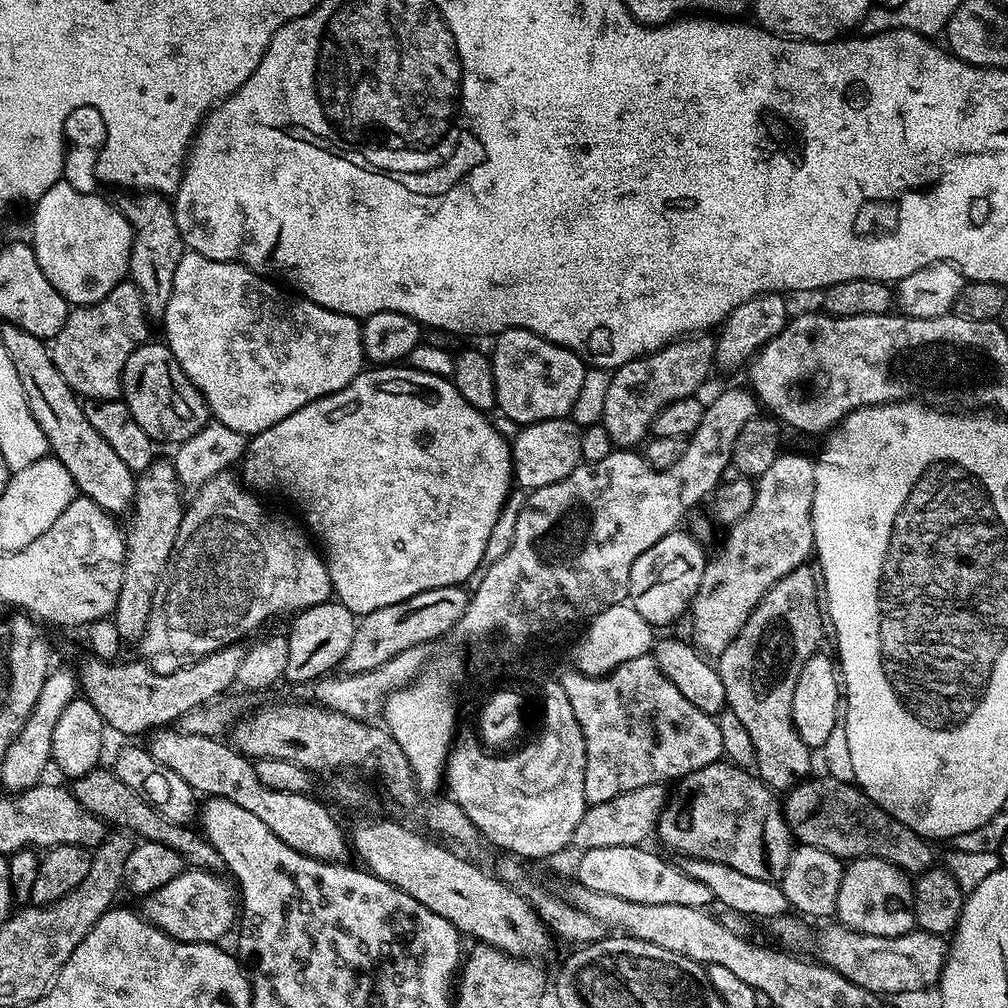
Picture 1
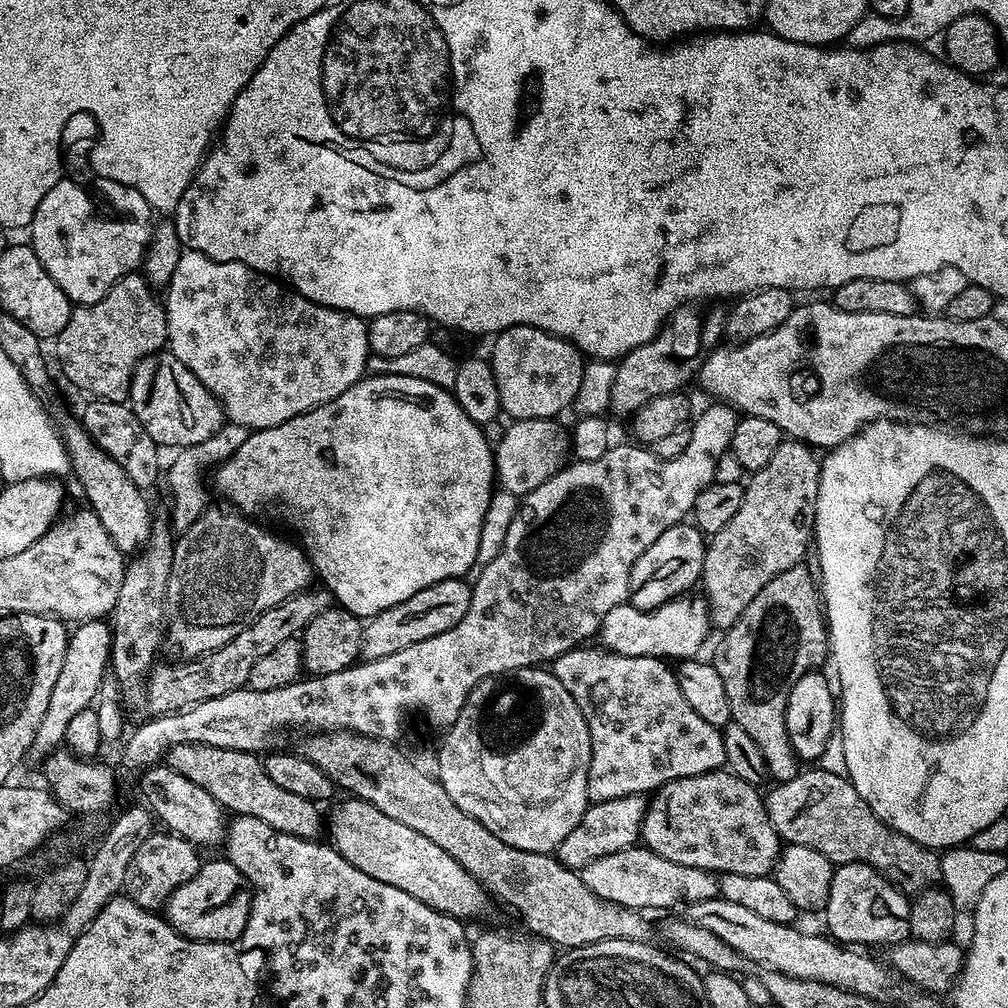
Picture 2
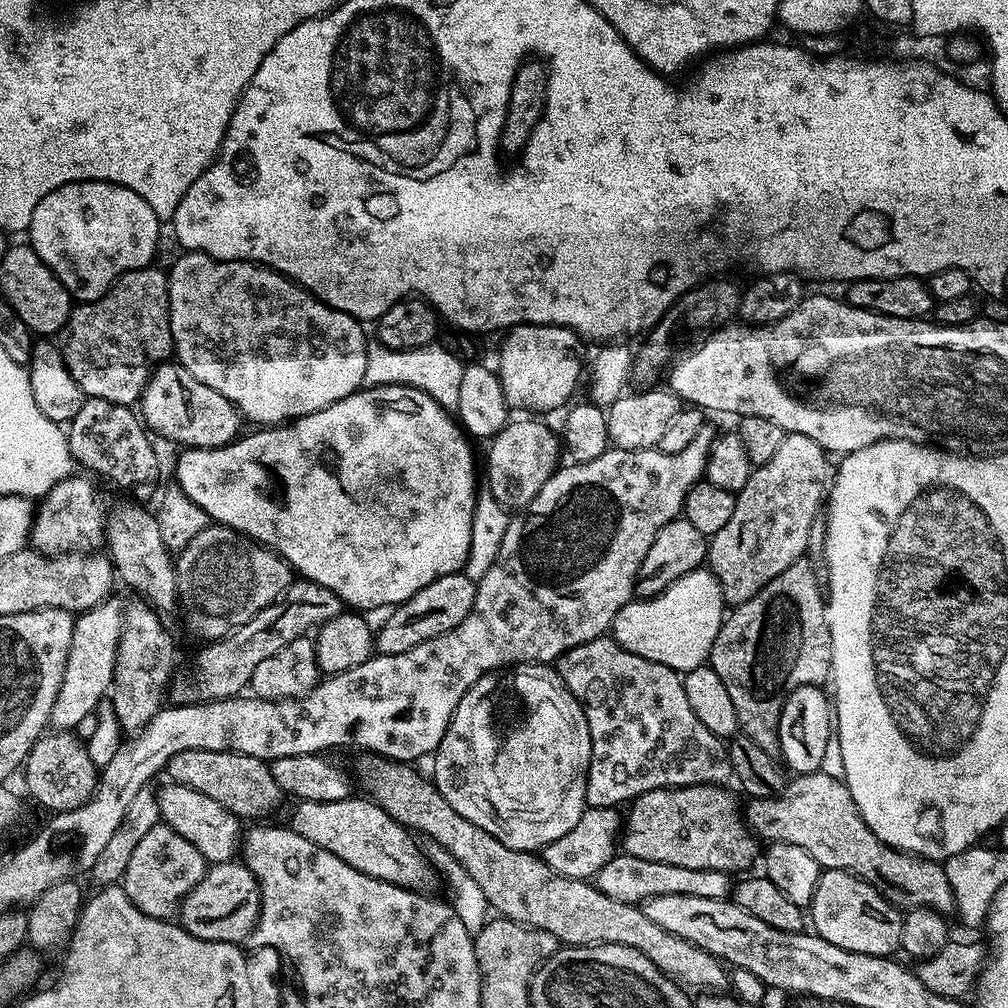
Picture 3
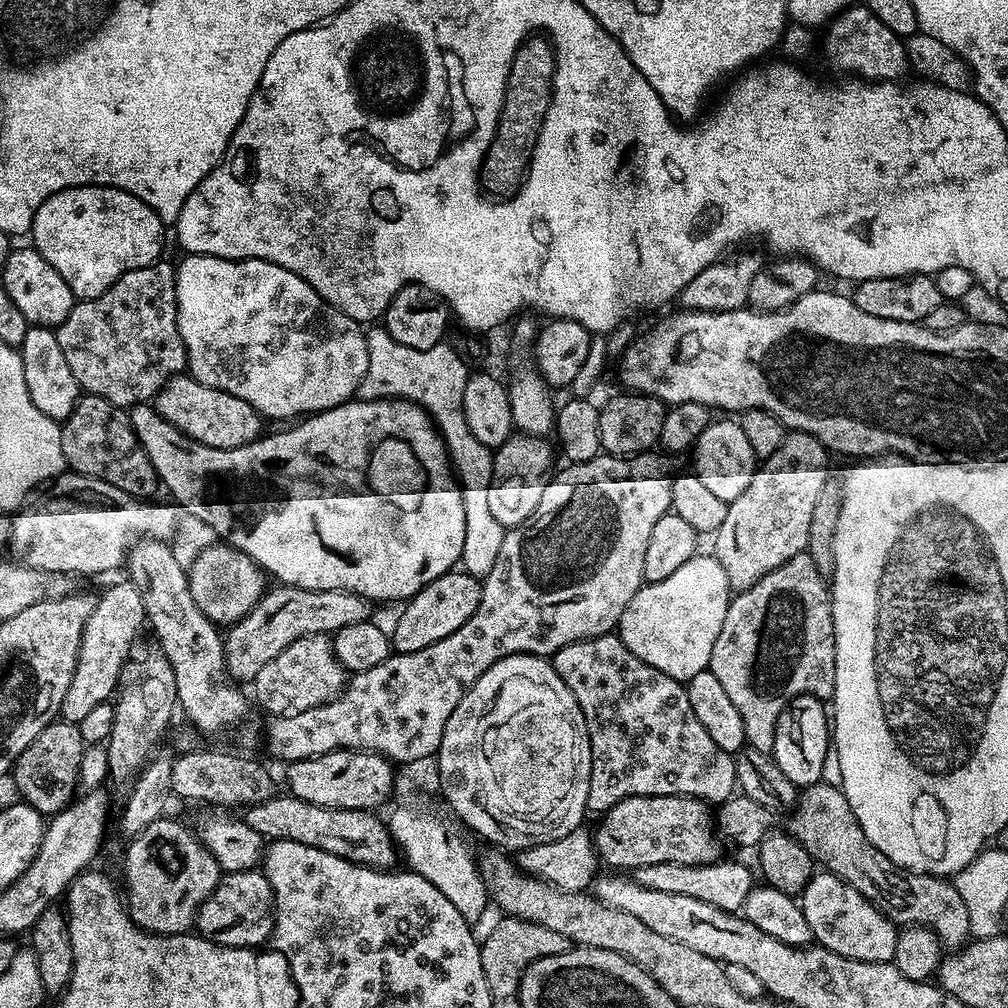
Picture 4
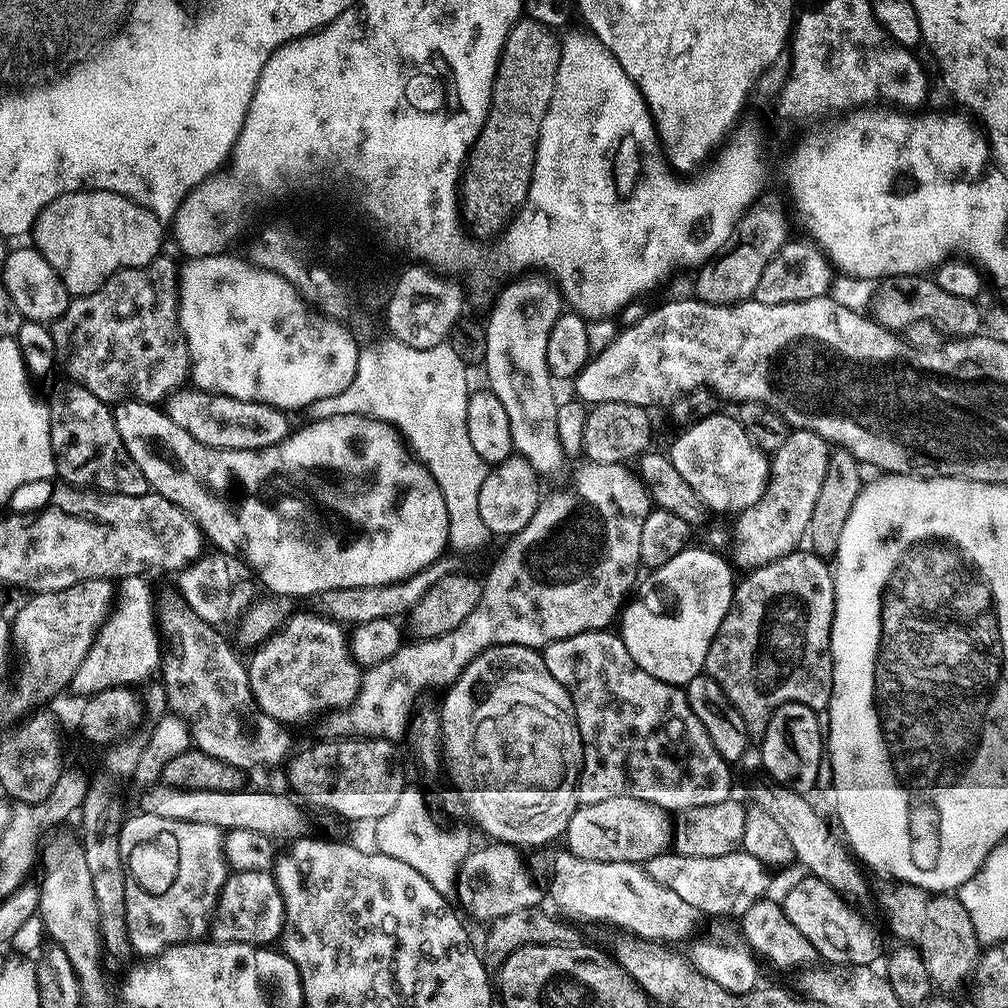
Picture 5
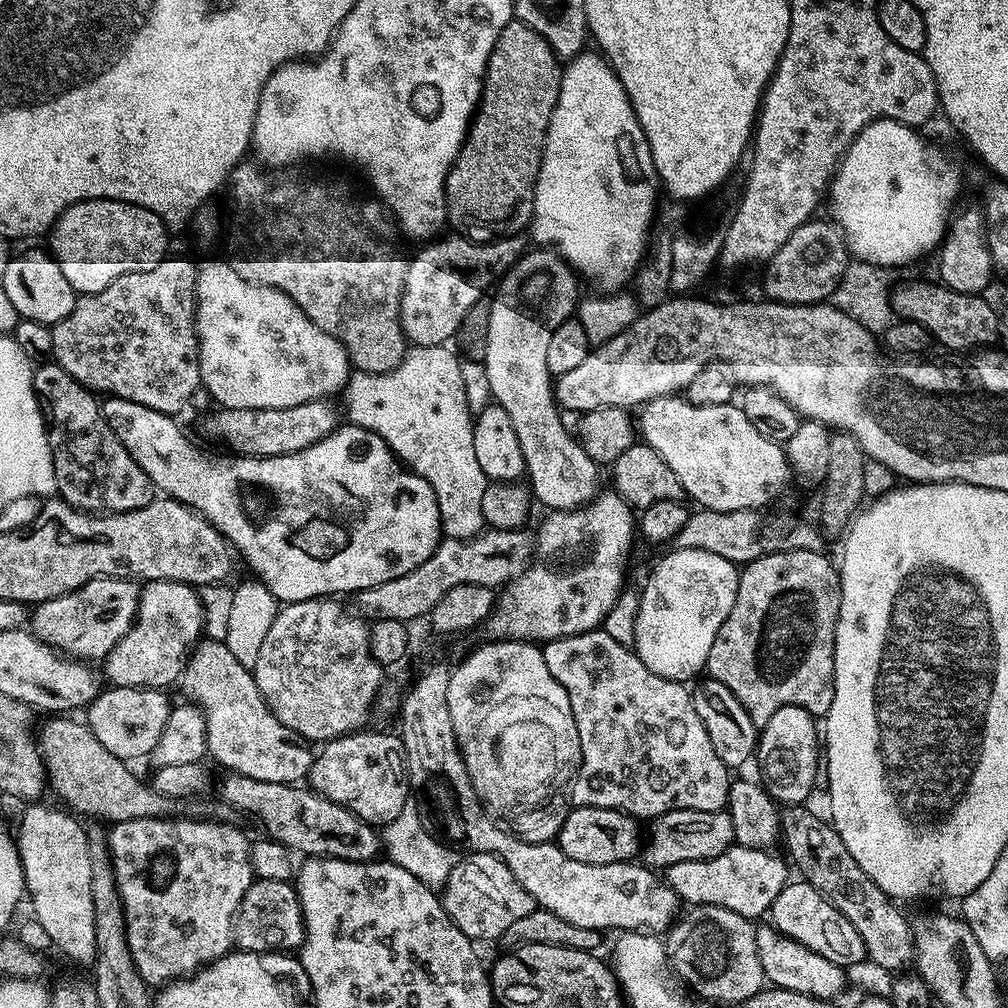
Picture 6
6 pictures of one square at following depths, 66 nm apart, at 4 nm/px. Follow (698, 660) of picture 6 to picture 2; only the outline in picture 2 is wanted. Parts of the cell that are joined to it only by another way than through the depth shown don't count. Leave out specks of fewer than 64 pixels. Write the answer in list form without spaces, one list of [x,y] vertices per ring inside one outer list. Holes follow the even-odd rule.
[[[685,594],[649,612],[638,610],[627,602],[614,606],[600,623],[598,640],[607,651],[623,656],[659,656],[679,662],[699,653],[696,651],[703,646],[708,632],[708,601],[700,594]]]

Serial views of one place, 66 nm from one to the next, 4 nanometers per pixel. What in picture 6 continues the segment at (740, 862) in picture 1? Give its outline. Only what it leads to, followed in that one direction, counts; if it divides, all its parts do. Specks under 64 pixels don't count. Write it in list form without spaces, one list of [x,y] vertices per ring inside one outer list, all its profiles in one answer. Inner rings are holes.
[[[576,806],[569,811],[558,833],[558,843],[574,862],[591,864],[623,864],[639,857],[642,852],[641,821],[621,812],[619,808],[585,808]]]

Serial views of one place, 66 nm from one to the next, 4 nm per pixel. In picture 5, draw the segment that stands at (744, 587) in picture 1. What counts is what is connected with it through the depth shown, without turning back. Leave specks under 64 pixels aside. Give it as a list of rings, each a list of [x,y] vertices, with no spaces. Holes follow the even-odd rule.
[[[800,428],[789,431],[786,441],[782,442],[782,446],[772,454],[768,485],[764,488],[763,494],[735,517],[735,520],[737,519],[736,529],[730,532],[731,540],[733,536],[730,560],[737,569],[761,568],[786,554],[797,551],[805,543],[808,535],[808,523],[814,511],[815,498],[818,496],[818,490],[821,489],[822,480],[826,475],[831,451],[832,448],[828,441],[822,439],[820,435],[814,434],[813,431]]]

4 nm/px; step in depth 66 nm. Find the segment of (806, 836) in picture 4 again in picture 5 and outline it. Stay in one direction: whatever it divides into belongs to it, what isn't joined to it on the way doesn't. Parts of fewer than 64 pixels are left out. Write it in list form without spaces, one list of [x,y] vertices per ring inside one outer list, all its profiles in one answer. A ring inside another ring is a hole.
[[[888,882],[880,892],[880,904],[892,932],[900,942],[907,942],[920,952],[929,977],[941,993],[952,994],[975,973],[982,955],[982,945],[974,934],[974,926],[966,907],[955,895],[939,896],[919,888],[916,882]]]

